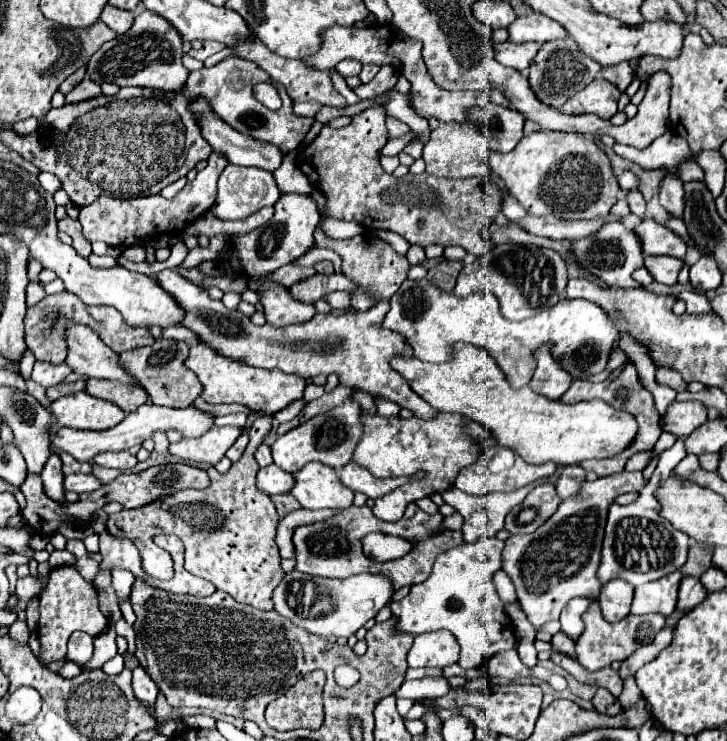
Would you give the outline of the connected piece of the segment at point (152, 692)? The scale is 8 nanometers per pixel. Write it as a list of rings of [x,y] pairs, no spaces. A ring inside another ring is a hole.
[[[136,667],[134,669],[134,677],[132,677],[132,689],[134,689],[134,697],[136,701],[146,707],[150,711],[150,715],[156,719],[156,713],[154,713],[154,701],[156,701],[156,695],[158,695],[158,687],[154,685],[154,681],[144,673],[144,669]]]

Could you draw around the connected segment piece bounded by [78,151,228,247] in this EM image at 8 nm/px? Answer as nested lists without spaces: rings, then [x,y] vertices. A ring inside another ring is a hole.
[[[212,151],[212,155],[208,157],[208,167],[198,171],[196,179],[186,183],[186,187],[176,195],[176,199],[170,199],[170,201],[164,199],[162,195],[136,197],[136,199],[98,197],[94,203],[80,207],[78,221],[82,223],[82,233],[92,243],[104,241],[112,247],[130,247],[130,245],[140,245],[146,239],[156,237],[160,233],[180,231],[214,205],[216,181],[226,165],[228,165],[228,159],[222,153]]]

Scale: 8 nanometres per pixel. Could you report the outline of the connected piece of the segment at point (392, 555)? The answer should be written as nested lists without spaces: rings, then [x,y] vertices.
[[[371,533],[362,540],[364,553],[378,562],[394,561],[404,557],[410,549],[412,543],[402,539],[402,537],[394,537],[394,535],[386,535],[386,533]]]

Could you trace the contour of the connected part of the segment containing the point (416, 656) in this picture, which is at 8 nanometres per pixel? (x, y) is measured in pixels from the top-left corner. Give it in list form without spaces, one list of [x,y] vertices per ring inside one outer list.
[[[434,631],[414,637],[408,653],[408,667],[438,667],[454,665],[460,657],[460,647],[450,633]]]

